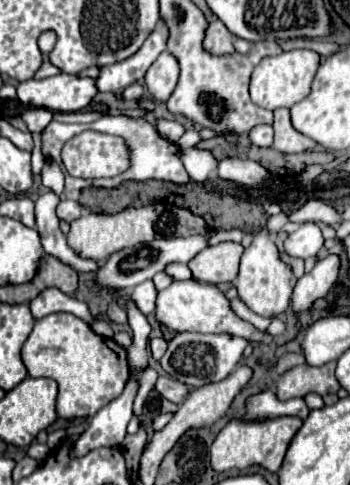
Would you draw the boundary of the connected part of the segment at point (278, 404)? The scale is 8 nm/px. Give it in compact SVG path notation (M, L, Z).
M264 391L260 395L250 397L246 419L272 419L272 417L282 417L282 415L296 415L300 419L306 419L308 411L310 409L303 398L278 401L272 391Z

